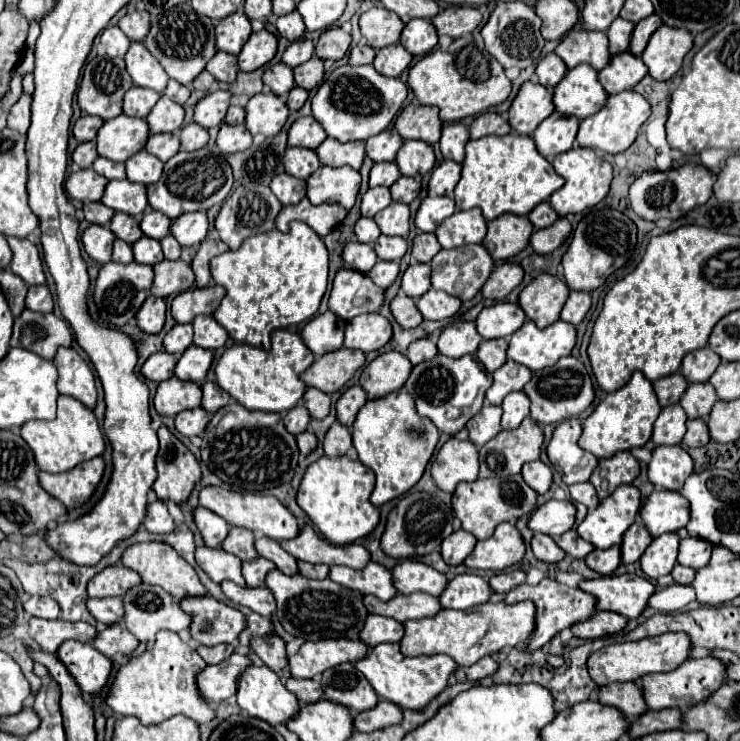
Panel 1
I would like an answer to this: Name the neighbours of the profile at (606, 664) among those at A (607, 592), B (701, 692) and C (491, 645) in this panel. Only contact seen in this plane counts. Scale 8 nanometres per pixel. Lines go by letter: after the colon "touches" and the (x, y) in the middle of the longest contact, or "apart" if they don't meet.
A: apart
B: touches (663, 671)
C: apart

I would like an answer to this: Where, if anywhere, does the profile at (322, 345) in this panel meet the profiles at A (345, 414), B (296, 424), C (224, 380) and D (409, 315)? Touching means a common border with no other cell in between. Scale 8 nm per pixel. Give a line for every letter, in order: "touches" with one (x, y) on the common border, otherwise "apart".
A: apart
B: apart
C: touches (307, 346)
D: apart

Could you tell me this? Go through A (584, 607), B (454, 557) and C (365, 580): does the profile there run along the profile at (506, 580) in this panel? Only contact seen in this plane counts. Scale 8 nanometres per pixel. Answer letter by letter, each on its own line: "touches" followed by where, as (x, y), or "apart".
A: touches (512, 588)
B: apart
C: apart

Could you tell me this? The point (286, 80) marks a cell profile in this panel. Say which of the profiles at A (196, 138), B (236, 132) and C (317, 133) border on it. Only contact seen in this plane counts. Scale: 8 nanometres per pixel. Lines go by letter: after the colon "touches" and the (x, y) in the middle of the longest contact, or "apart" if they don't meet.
A: apart
B: apart
C: apart

